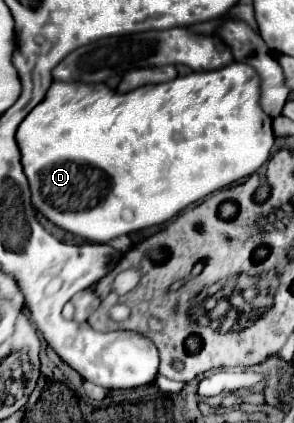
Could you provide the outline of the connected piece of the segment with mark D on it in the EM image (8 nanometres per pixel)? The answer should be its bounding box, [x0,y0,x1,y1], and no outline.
[17,61,275,243]

